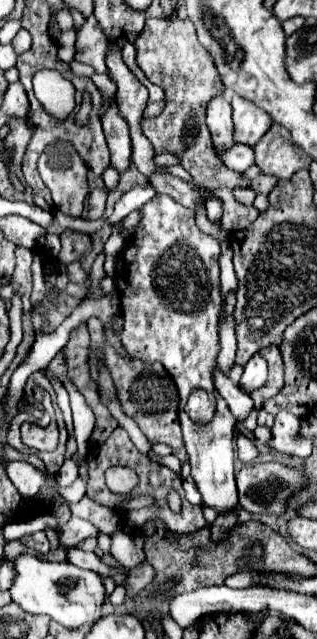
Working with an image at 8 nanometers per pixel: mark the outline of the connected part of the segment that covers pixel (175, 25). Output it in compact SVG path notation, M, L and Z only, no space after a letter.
M147 20L143 32L135 40L137 48L137 64L145 72L145 76L161 86L167 96L165 110L157 118L143 118L141 130L153 144L155 154L171 152L179 158L181 166L191 174L197 186L213 192L223 200L223 216L221 224L225 228L241 230L247 228L257 216L259 210L255 206L245 206L237 202L233 196L235 188L251 188L251 180L242 173L229 170L223 162L215 156L211 148L211 134L205 122L207 104L211 98L225 92L223 82L219 80L219 72L215 72L215 64L207 50L199 44L195 36L195 28L191 20Z

